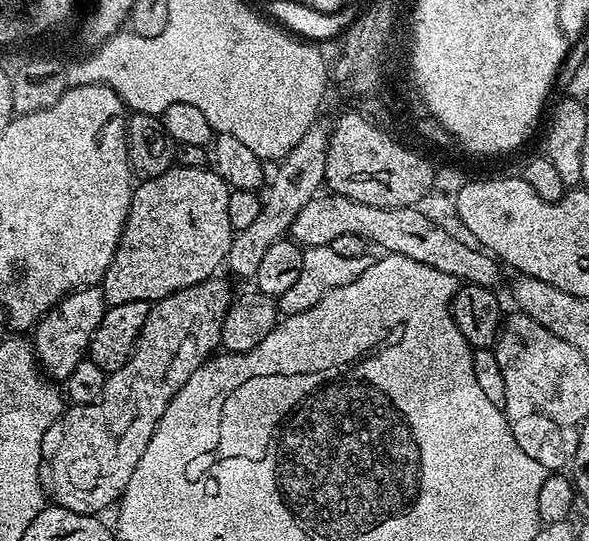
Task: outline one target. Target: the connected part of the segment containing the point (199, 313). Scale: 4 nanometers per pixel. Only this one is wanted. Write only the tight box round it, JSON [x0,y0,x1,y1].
[40,278,236,515]

